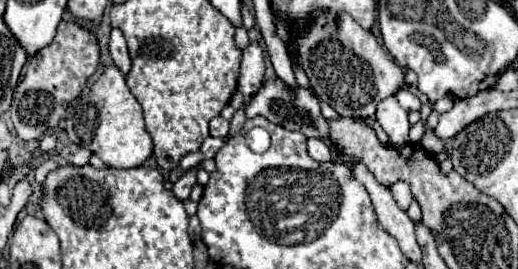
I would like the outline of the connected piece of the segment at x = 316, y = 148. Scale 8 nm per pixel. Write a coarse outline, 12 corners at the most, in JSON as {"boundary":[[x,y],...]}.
{"boundary":[[309,139],[309,155],[319,163],[331,161],[331,149],[321,139]]}

